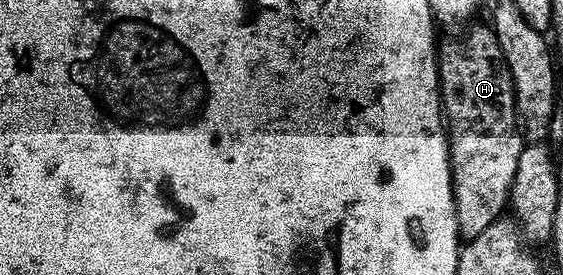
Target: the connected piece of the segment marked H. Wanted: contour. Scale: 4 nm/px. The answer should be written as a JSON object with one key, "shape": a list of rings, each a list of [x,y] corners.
{"shape":[[[479,24],[476,28],[468,27],[460,40],[455,40],[452,44],[447,44],[438,49],[439,58],[439,98],[443,109],[443,119],[447,130],[447,149],[451,155],[451,185],[453,186],[453,198],[455,199],[455,209],[457,210],[457,222],[459,223],[459,235],[464,241],[477,238],[481,230],[485,230],[493,221],[500,219],[504,215],[511,198],[511,187],[513,186],[513,174],[517,174],[517,158],[521,158],[521,150],[525,143],[524,133],[521,131],[519,114],[515,111],[515,87],[511,81],[511,71],[505,62],[505,54],[501,50],[501,42],[497,42],[497,34],[494,27]]]}

